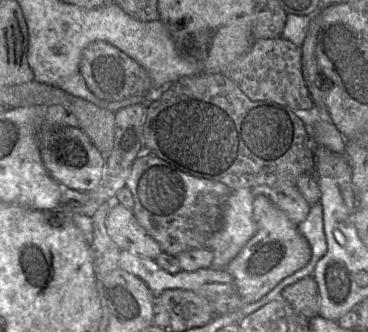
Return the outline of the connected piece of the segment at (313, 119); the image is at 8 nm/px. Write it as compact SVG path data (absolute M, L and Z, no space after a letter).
M316 107L307 110L296 110L294 114L304 123L308 135L319 146L325 146L331 151L343 154L346 139L332 121L325 121Z

